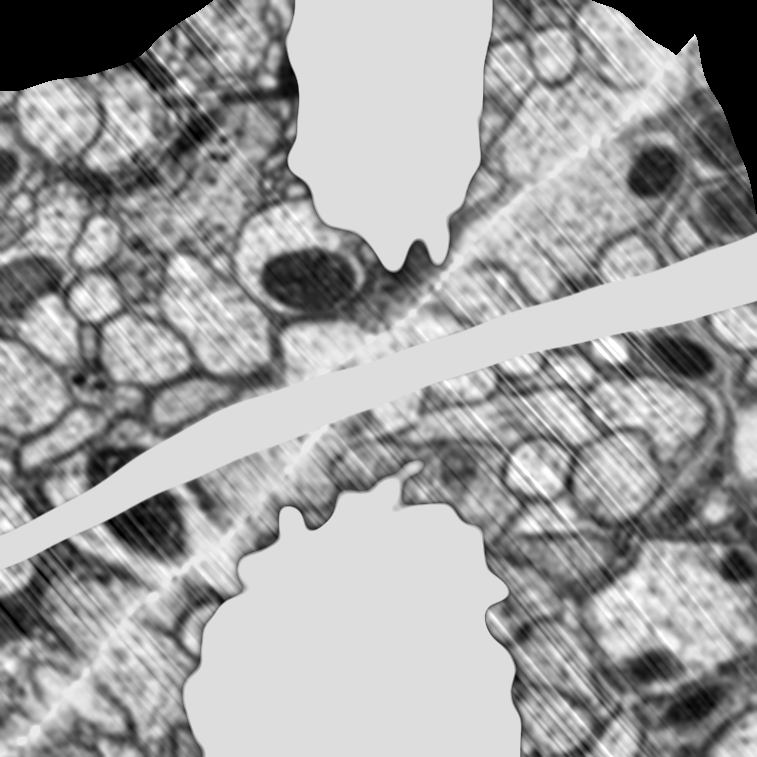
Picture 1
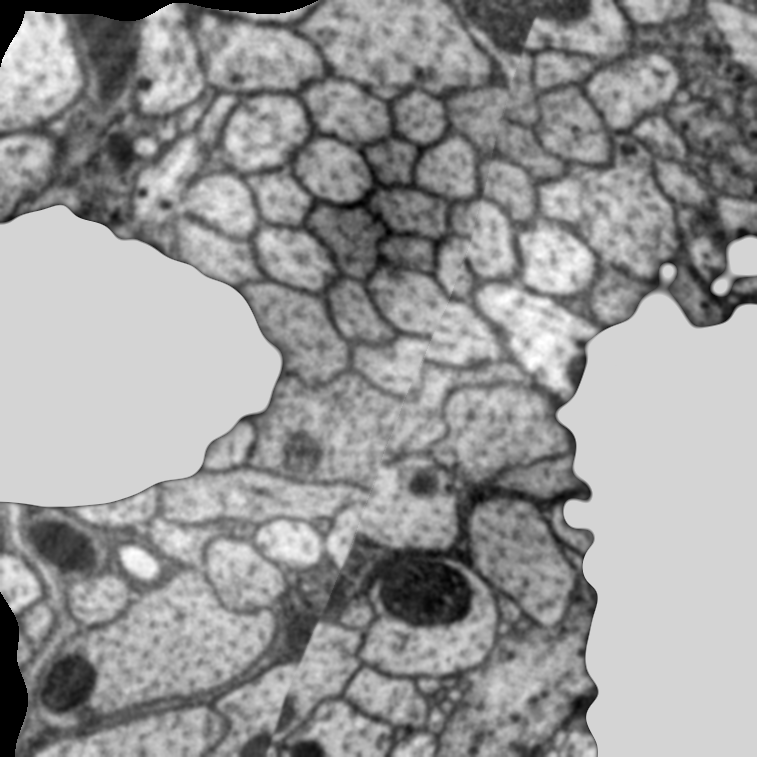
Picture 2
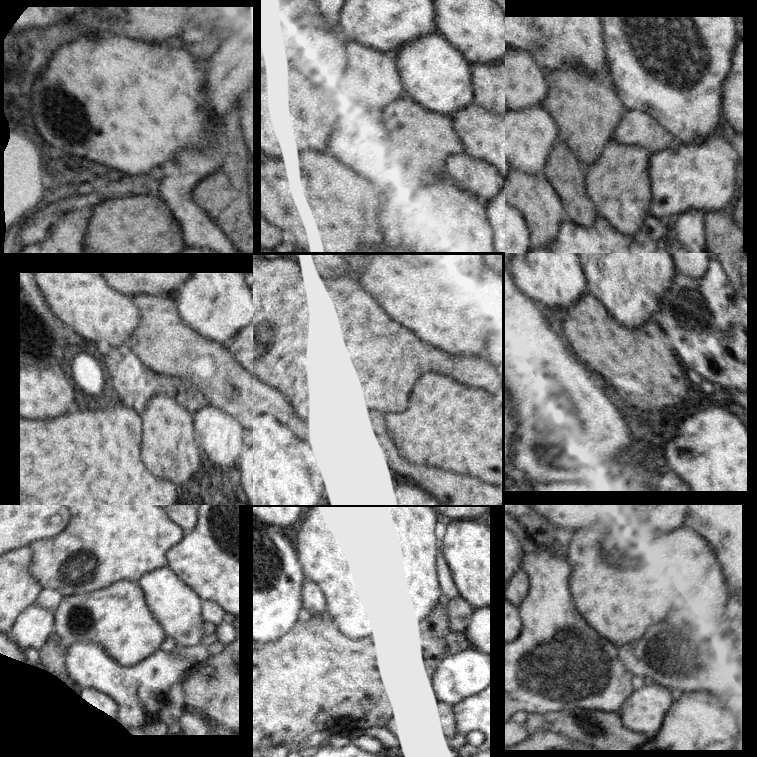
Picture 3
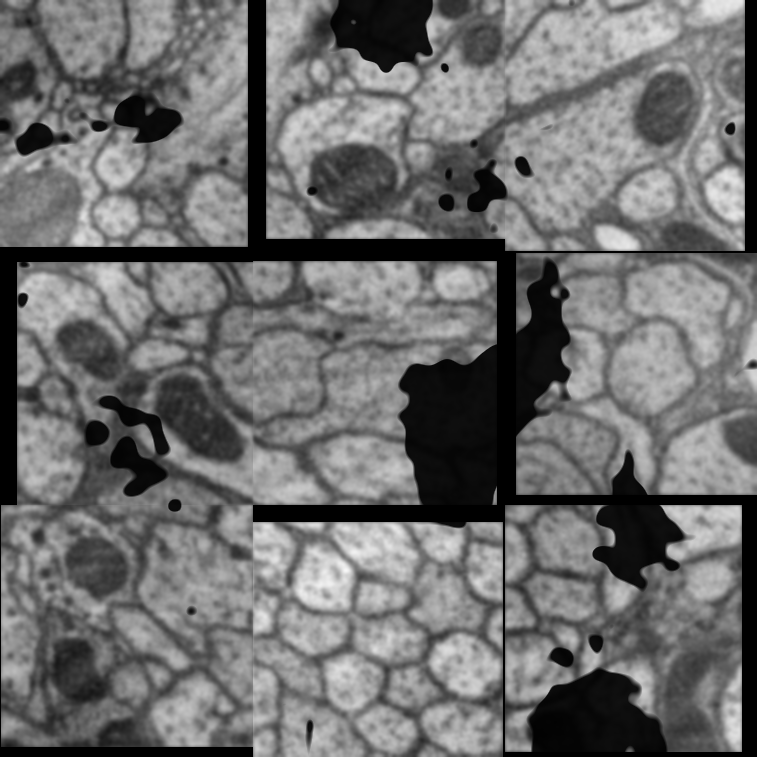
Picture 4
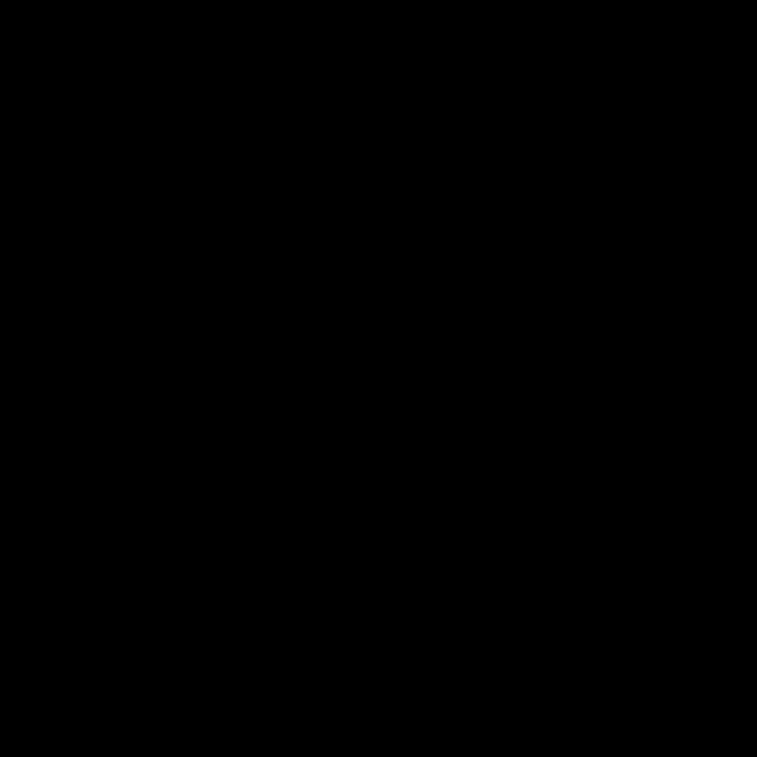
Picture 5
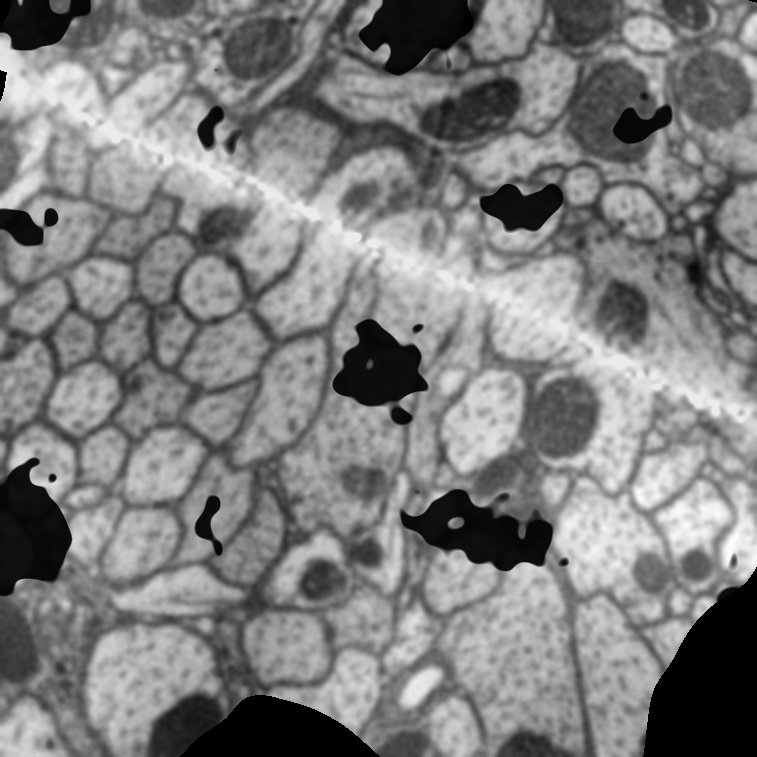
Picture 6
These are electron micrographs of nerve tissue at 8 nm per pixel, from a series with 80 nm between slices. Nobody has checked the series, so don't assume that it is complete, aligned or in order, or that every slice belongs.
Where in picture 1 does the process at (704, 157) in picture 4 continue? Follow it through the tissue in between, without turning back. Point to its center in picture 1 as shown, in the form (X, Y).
(685, 236)

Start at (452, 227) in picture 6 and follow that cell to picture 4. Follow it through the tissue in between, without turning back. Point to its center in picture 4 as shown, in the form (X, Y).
(195, 331)

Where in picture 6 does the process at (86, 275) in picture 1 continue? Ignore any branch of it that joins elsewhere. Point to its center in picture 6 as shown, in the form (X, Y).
(581, 186)

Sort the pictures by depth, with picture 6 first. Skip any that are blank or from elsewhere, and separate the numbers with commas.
6, 4, 3, 2, 1

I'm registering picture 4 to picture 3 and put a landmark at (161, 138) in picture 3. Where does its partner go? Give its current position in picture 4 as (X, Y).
(669, 469)

